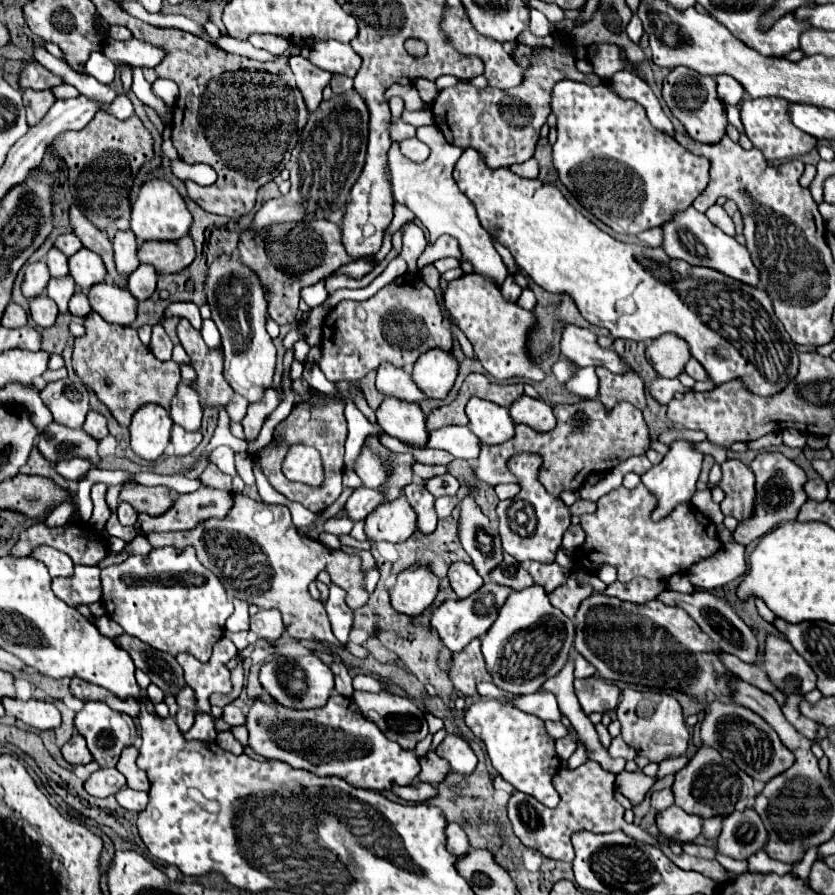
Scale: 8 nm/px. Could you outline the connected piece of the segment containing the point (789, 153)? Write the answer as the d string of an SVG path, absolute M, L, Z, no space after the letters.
M757 98L757 100L745 100L741 104L741 122L745 126L745 134L753 142L755 148L759 148L767 160L789 160L803 156L811 152L817 146L817 140L803 130L795 128L791 124L791 118L787 114L787 100L779 98Z

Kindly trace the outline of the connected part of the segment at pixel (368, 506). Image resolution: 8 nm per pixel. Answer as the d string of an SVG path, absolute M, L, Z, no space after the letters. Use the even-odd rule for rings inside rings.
M365 486L357 488L347 500L347 512L353 522L365 520L377 506L385 502L385 494L381 490L369 490Z

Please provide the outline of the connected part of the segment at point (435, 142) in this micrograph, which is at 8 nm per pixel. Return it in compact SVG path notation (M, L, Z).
M437 125L418 127L416 136L430 147L431 156L427 158L427 162L421 162L421 164L411 162L409 158L405 158L399 152L399 144L393 144L389 150L391 186L393 186L395 202L405 204L421 220L421 224L427 226L431 242L435 242L435 238L439 238L439 234L449 234L449 236L457 238L463 258L475 266L475 272L501 286L503 280L507 278L507 268L495 250L491 236L479 224L475 206L459 190L453 180L453 169L459 156L463 154L463 148L455 148L449 142L445 142Z

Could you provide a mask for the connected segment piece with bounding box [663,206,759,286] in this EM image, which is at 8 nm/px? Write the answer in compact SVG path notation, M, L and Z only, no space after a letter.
M689 206L685 212L675 214L675 220L663 226L663 250L671 256L671 258L679 258L685 260L689 264L695 266L707 266L707 268L715 268L719 272L723 272L725 276L731 276L733 280L739 280L743 284L751 284L751 286L759 286L759 270L755 268L749 250L739 244L735 238L727 236L725 232L719 232L719 228L715 228L705 214L697 212L693 206Z

